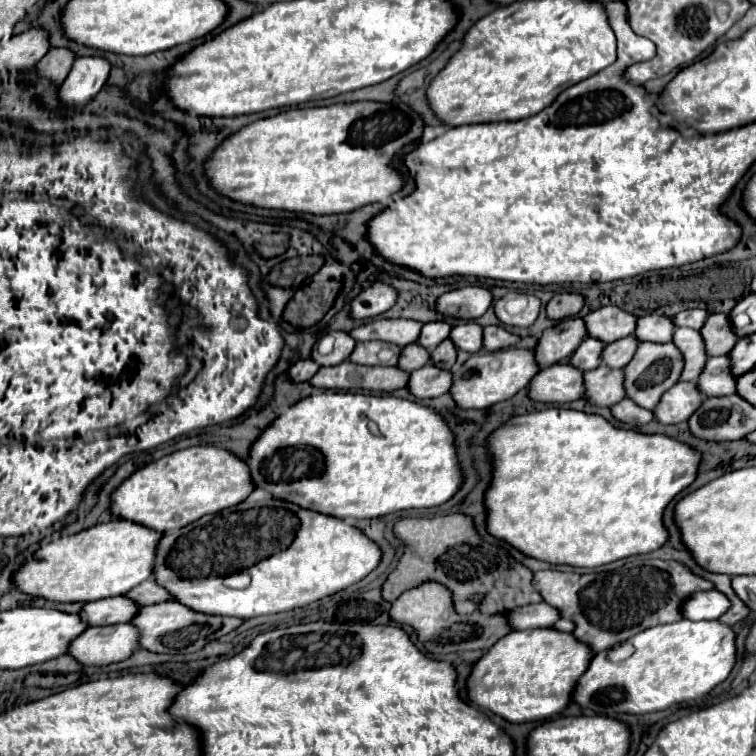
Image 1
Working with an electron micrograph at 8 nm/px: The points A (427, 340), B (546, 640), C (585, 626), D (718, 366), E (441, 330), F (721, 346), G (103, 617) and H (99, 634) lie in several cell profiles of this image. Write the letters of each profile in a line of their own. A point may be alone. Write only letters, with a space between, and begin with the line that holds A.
A E
B
C
D
F
G
H

